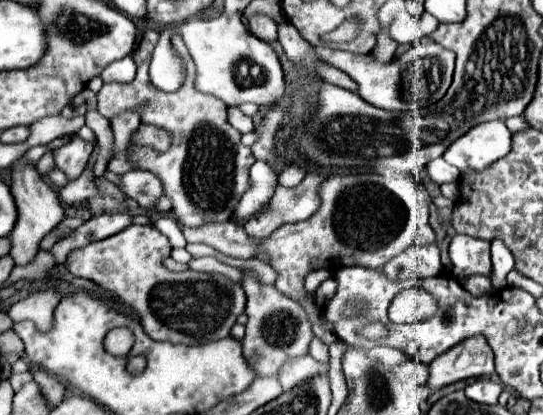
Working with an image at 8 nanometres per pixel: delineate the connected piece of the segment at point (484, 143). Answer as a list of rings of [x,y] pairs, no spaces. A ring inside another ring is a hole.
[[[486,121],[458,137],[446,151],[444,159],[462,169],[484,169],[510,151],[512,133],[504,121]]]

